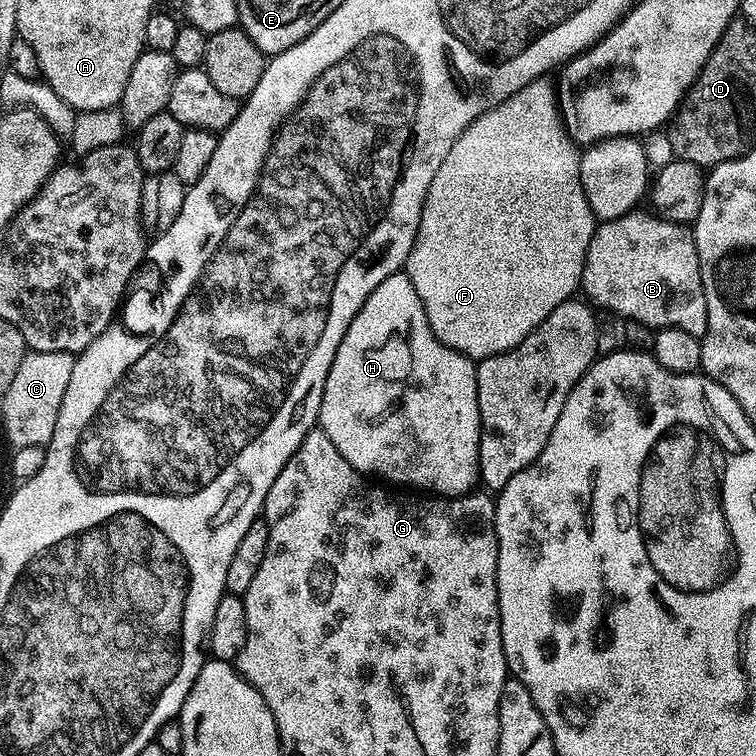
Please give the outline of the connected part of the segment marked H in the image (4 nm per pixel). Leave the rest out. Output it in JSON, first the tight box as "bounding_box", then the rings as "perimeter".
{"bounding_box":[318,271,480,498],"perimeter":[[[407,271],[395,272],[390,274],[390,278],[382,278],[382,282],[374,286],[374,294],[370,294],[362,310],[358,310],[354,322],[350,322],[338,346],[338,354],[334,354],[330,374],[326,374],[326,386],[322,390],[318,427],[326,434],[326,438],[330,438],[330,442],[334,442],[338,454],[342,454],[342,458],[346,458],[346,462],[350,462],[350,466],[354,466],[354,470],[358,470],[365,477],[379,478],[381,481],[389,480],[389,482],[384,482],[399,486],[404,490],[419,490],[421,493],[431,494],[436,498],[467,496],[477,487],[480,478],[480,411],[478,410],[476,366],[477,361],[463,356],[458,350],[446,346],[436,337],[434,330],[430,330],[430,322],[426,318],[424,300],[418,298],[418,290],[414,290]]]}

